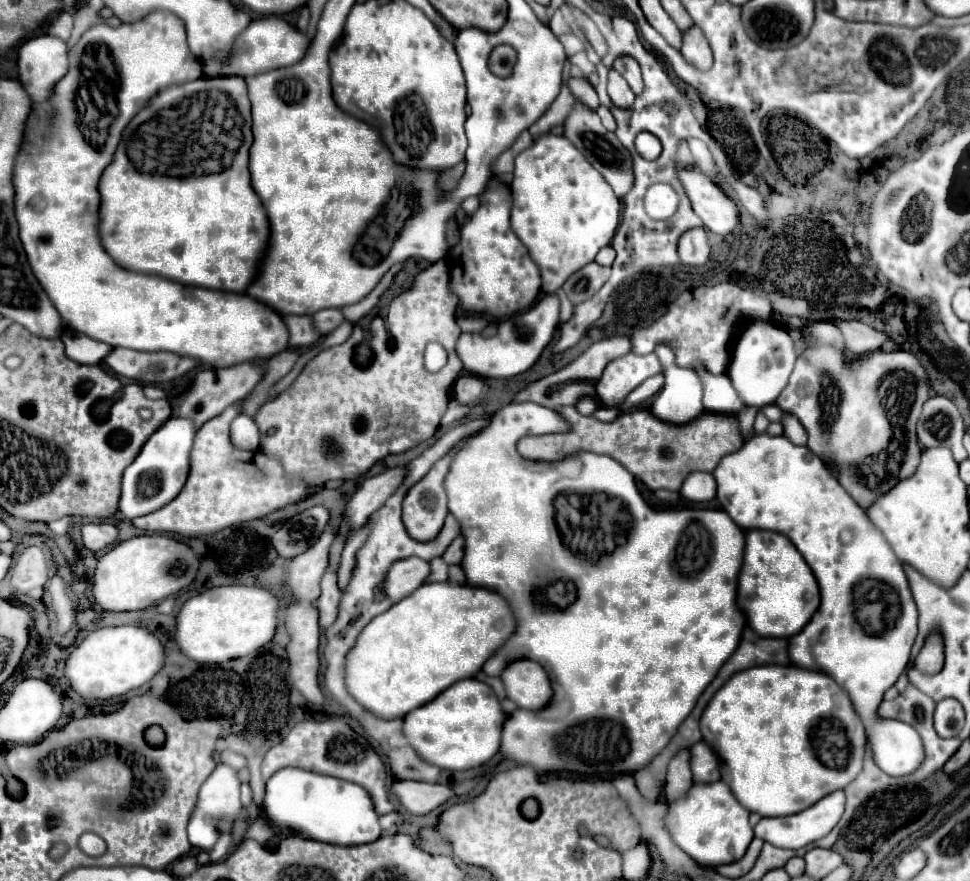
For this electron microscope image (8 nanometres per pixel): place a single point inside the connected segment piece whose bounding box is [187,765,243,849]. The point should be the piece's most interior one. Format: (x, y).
(218, 797)

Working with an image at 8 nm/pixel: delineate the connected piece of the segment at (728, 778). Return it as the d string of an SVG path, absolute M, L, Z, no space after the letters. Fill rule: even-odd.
M761 665L739 671L713 695L699 727L703 741L723 767L721 781L729 785L745 809L761 817L799 813L831 791L849 785L863 767L865 735L849 697L829 675L795 665ZM811 727L815 727L811 733L813 745L809 741Z

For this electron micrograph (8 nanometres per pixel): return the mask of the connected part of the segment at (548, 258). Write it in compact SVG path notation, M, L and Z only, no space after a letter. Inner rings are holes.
M553 133L537 137L529 149L517 155L511 197L511 229L529 249L531 259L537 263L541 271L541 289L545 293L555 293L573 271L579 271L591 263L597 251L611 243L621 213L621 201L617 201L617 195L609 183L605 183L603 175L591 167L591 163L581 155L581 151L577 151L577 147L573 147L573 143L569 143L569 139Z

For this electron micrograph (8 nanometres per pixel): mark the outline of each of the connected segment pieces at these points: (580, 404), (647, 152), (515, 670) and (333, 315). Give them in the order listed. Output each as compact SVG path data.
M583 395L583 397L579 397L575 408L579 413L582 413L582 415L591 415L598 409L598 405L599 399L597 399L597 397L593 397L593 395Z
M643 131L635 137L635 147L637 147L637 153L641 157L657 157L657 151L661 145L659 145L659 139L655 135Z
M519 659L509 663L501 673L501 681L505 685L507 697L521 709L537 711L549 701L549 679L545 669L535 661Z
M325 309L325 311L319 311L319 313L313 315L313 319L315 319L317 331L321 331L321 335L329 335L331 331L335 331L345 321L341 309Z

